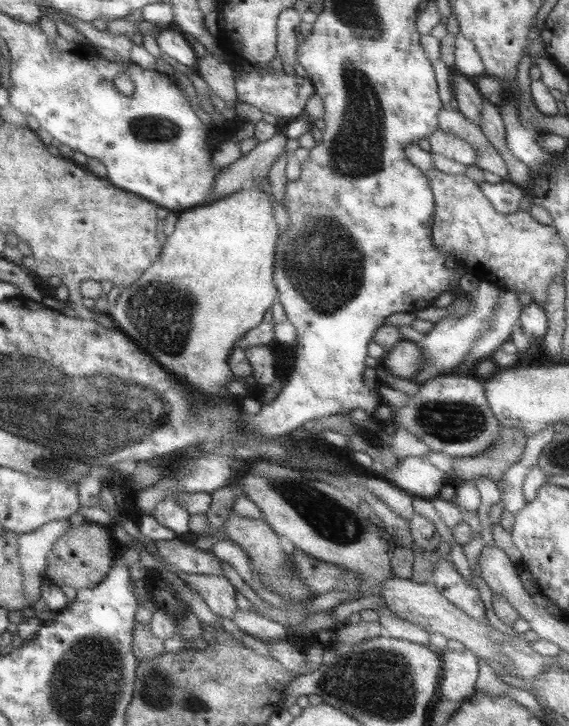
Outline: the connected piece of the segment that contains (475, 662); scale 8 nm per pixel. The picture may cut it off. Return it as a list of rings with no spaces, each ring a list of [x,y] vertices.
[[[447,651],[443,659],[440,694],[444,700],[462,702],[475,692],[479,676],[479,659],[473,651]]]

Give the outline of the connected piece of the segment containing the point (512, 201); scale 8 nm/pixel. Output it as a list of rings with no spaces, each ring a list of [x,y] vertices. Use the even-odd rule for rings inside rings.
[[[484,181],[479,184],[479,188],[492,206],[502,214],[512,214],[520,210],[522,198],[527,197],[525,190],[512,181],[501,181],[495,184]]]

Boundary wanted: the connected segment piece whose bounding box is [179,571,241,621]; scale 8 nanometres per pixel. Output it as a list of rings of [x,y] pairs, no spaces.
[[[186,571],[180,572],[179,575],[187,582],[191,582],[216,615],[235,620],[237,612],[241,609],[237,599],[238,590],[226,575],[212,576]]]

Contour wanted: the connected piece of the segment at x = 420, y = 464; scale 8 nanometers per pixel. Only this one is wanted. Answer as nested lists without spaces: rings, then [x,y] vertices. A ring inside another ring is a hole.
[[[426,455],[424,457],[408,456],[408,458],[402,459],[398,469],[392,471],[392,475],[393,477],[389,480],[395,485],[415,496],[418,495],[431,500],[439,496],[440,489],[446,484],[447,478],[447,475],[438,470]]]

